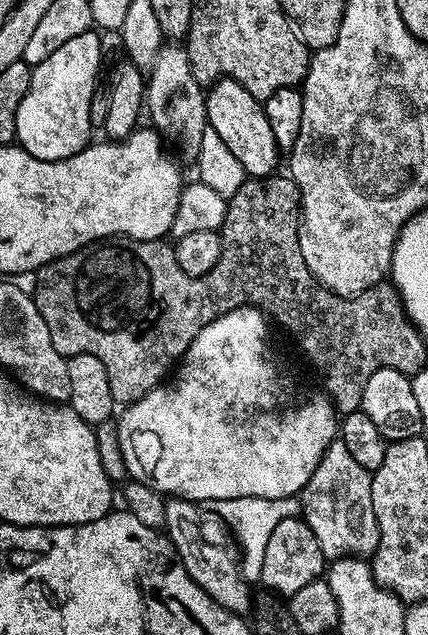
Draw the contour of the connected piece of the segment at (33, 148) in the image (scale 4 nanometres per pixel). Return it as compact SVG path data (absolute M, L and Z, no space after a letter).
M93 29L80 32L80 36L72 36L48 60L30 71L30 87L20 100L20 108L16 108L16 142L23 150L40 160L55 162L71 158L80 153L91 141L90 138L90 105L94 102L94 77L98 69L103 69L100 37Z

